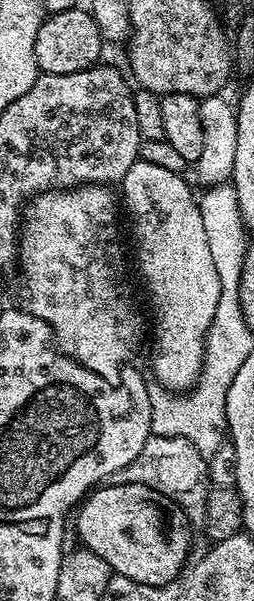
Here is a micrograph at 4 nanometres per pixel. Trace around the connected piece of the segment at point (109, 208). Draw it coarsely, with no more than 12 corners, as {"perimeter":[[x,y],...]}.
{"perimeter":[[41,191],[20,224],[25,310],[117,383],[142,343],[120,199]]}

